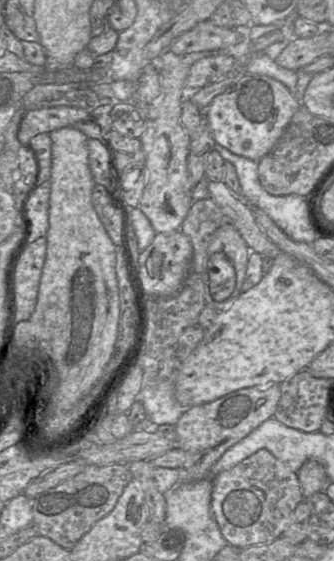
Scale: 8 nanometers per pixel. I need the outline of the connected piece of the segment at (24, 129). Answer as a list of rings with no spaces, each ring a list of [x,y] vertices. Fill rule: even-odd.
[[[61,106],[28,111],[21,119],[17,139],[21,145],[28,146],[38,134],[51,133],[64,127],[73,128],[74,121],[91,121],[95,124],[90,112],[83,108]]]

